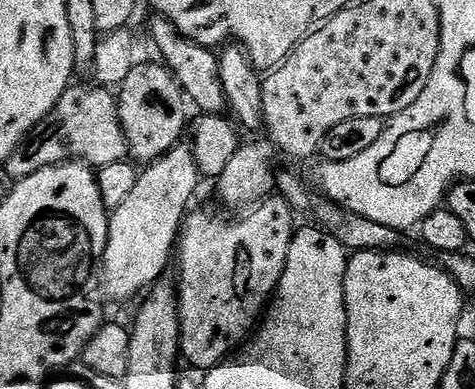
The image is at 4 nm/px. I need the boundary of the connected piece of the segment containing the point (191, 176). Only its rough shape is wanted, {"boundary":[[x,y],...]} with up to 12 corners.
{"boundary":[[190,145],[139,170],[110,211],[105,294],[164,277],[201,183]]}

